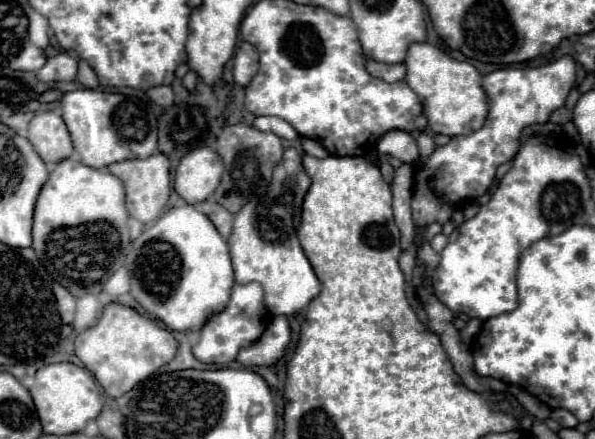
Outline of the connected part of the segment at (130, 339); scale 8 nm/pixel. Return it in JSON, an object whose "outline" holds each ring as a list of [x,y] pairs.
{"outline":[[[121,303],[105,305],[97,325],[75,337],[75,355],[97,377],[109,397],[121,397],[137,383],[149,379],[159,367],[173,361],[177,349],[179,341],[173,337],[173,331]]]}

